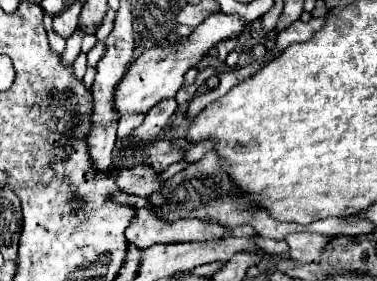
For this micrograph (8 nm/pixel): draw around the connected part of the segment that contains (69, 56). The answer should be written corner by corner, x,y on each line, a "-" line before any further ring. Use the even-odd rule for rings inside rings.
73,33
69,39
67,39
67,47
65,51
61,53
61,63
63,65
73,65
73,61
77,59
79,55
79,49
81,49
81,39
83,39
83,33

